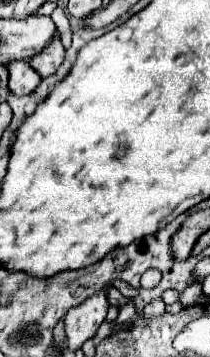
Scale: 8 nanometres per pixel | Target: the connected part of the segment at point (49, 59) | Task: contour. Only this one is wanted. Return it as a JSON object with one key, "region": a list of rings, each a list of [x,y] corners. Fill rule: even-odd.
{"region":[[[55,35],[55,39],[51,39],[51,43],[47,45],[47,49],[39,51],[37,55],[33,55],[29,59],[29,65],[41,75],[41,77],[49,77],[55,73],[55,69],[59,67],[59,63],[63,61],[63,55],[65,55],[65,49],[59,41],[59,37]]]}

